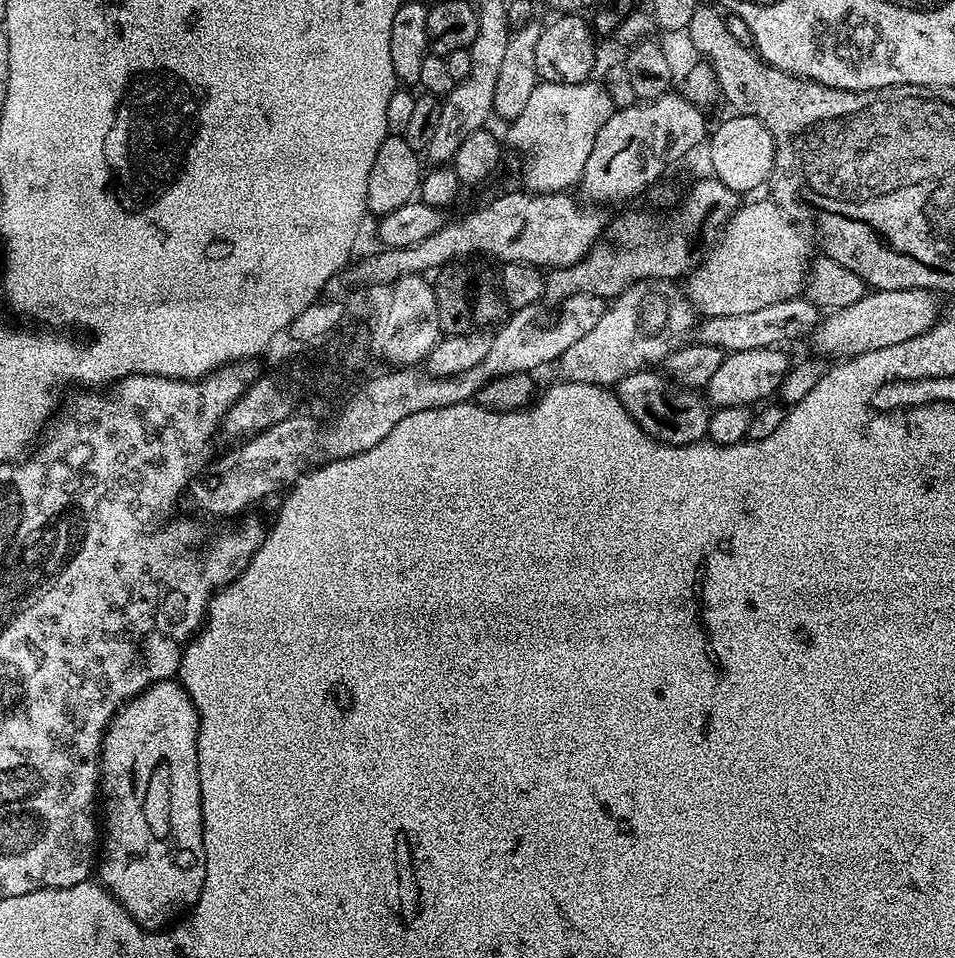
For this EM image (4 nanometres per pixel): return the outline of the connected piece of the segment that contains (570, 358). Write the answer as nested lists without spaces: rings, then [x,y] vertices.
[[[676,280],[633,281],[605,307],[602,318],[590,334],[578,338],[578,342],[560,356],[558,369],[561,377],[570,382],[614,386],[626,378],[626,374],[663,365],[669,354],[689,343],[697,323],[698,313],[692,307],[687,291]]]

